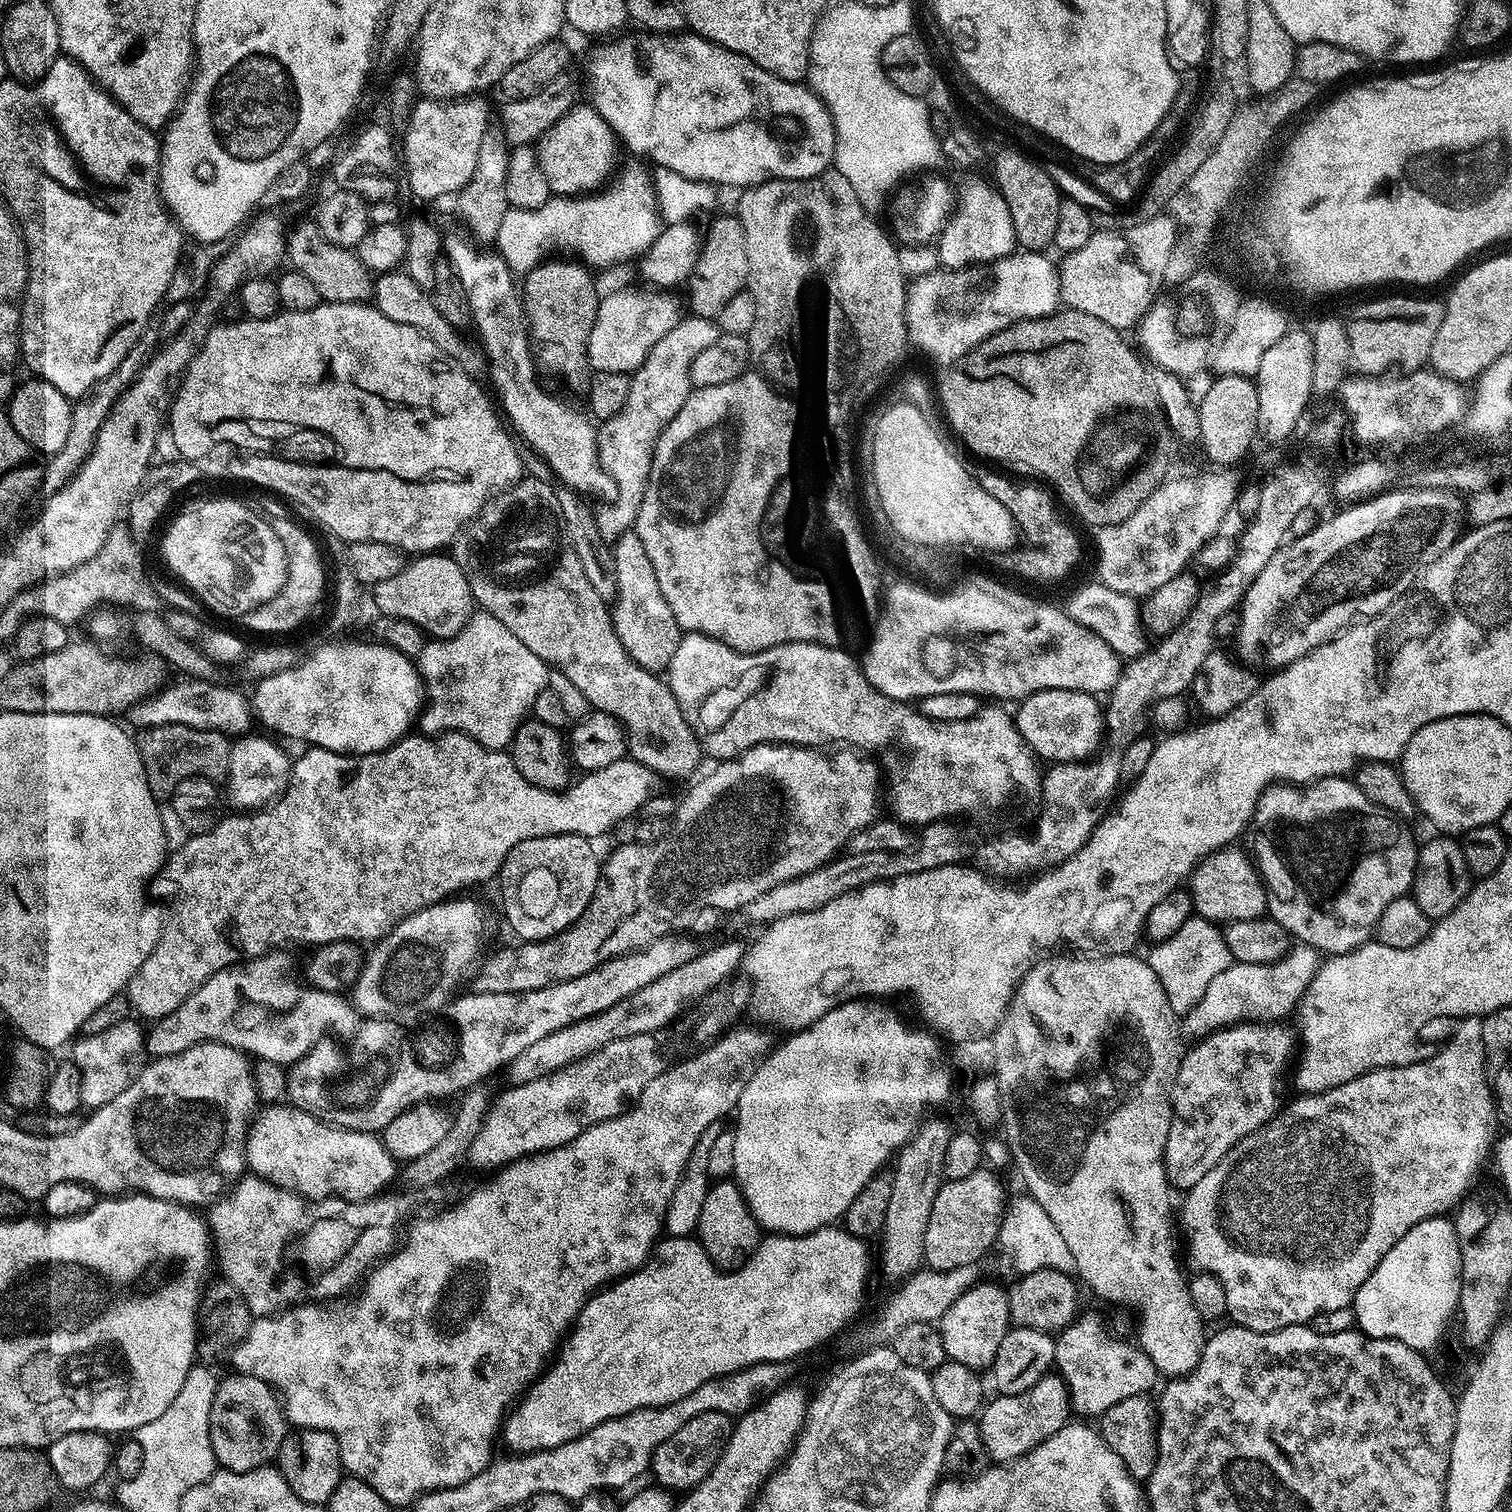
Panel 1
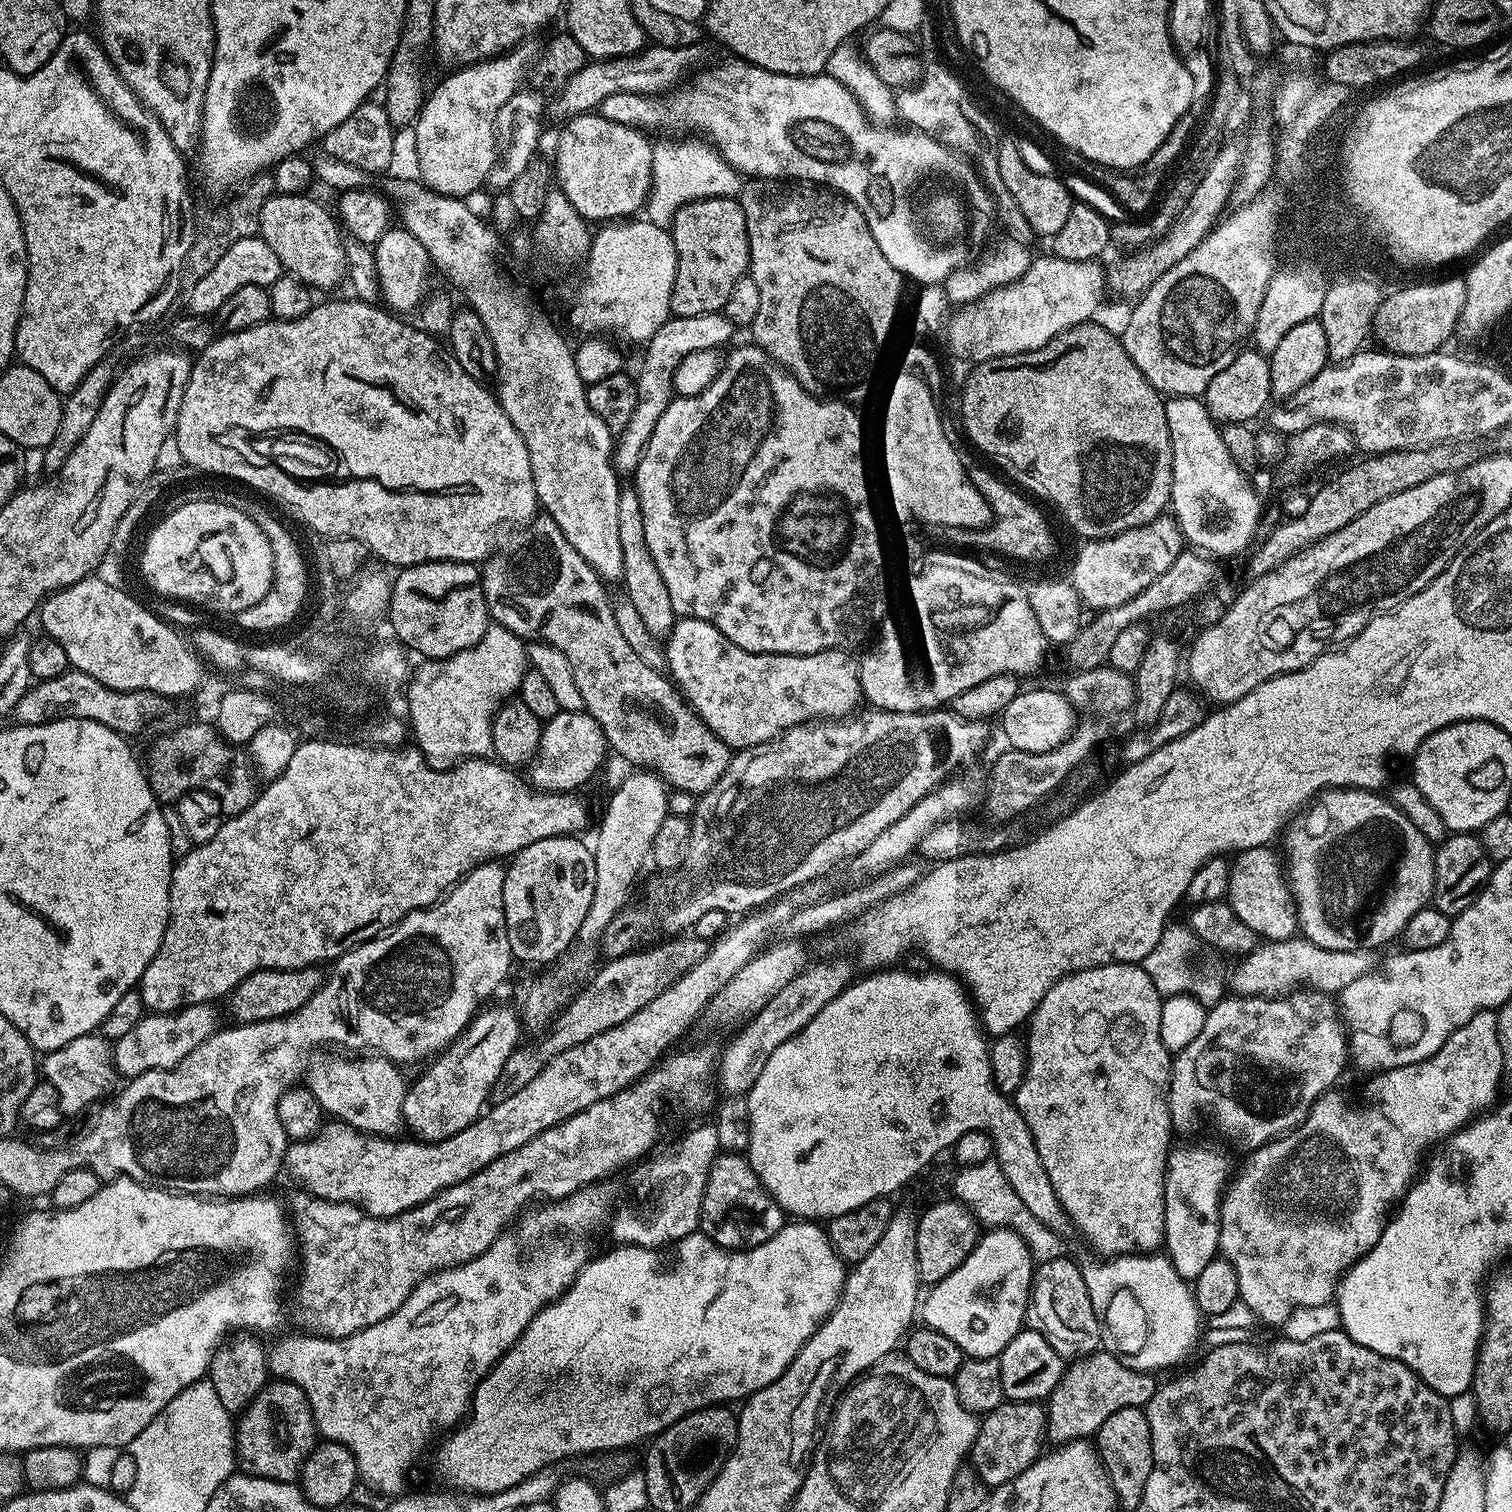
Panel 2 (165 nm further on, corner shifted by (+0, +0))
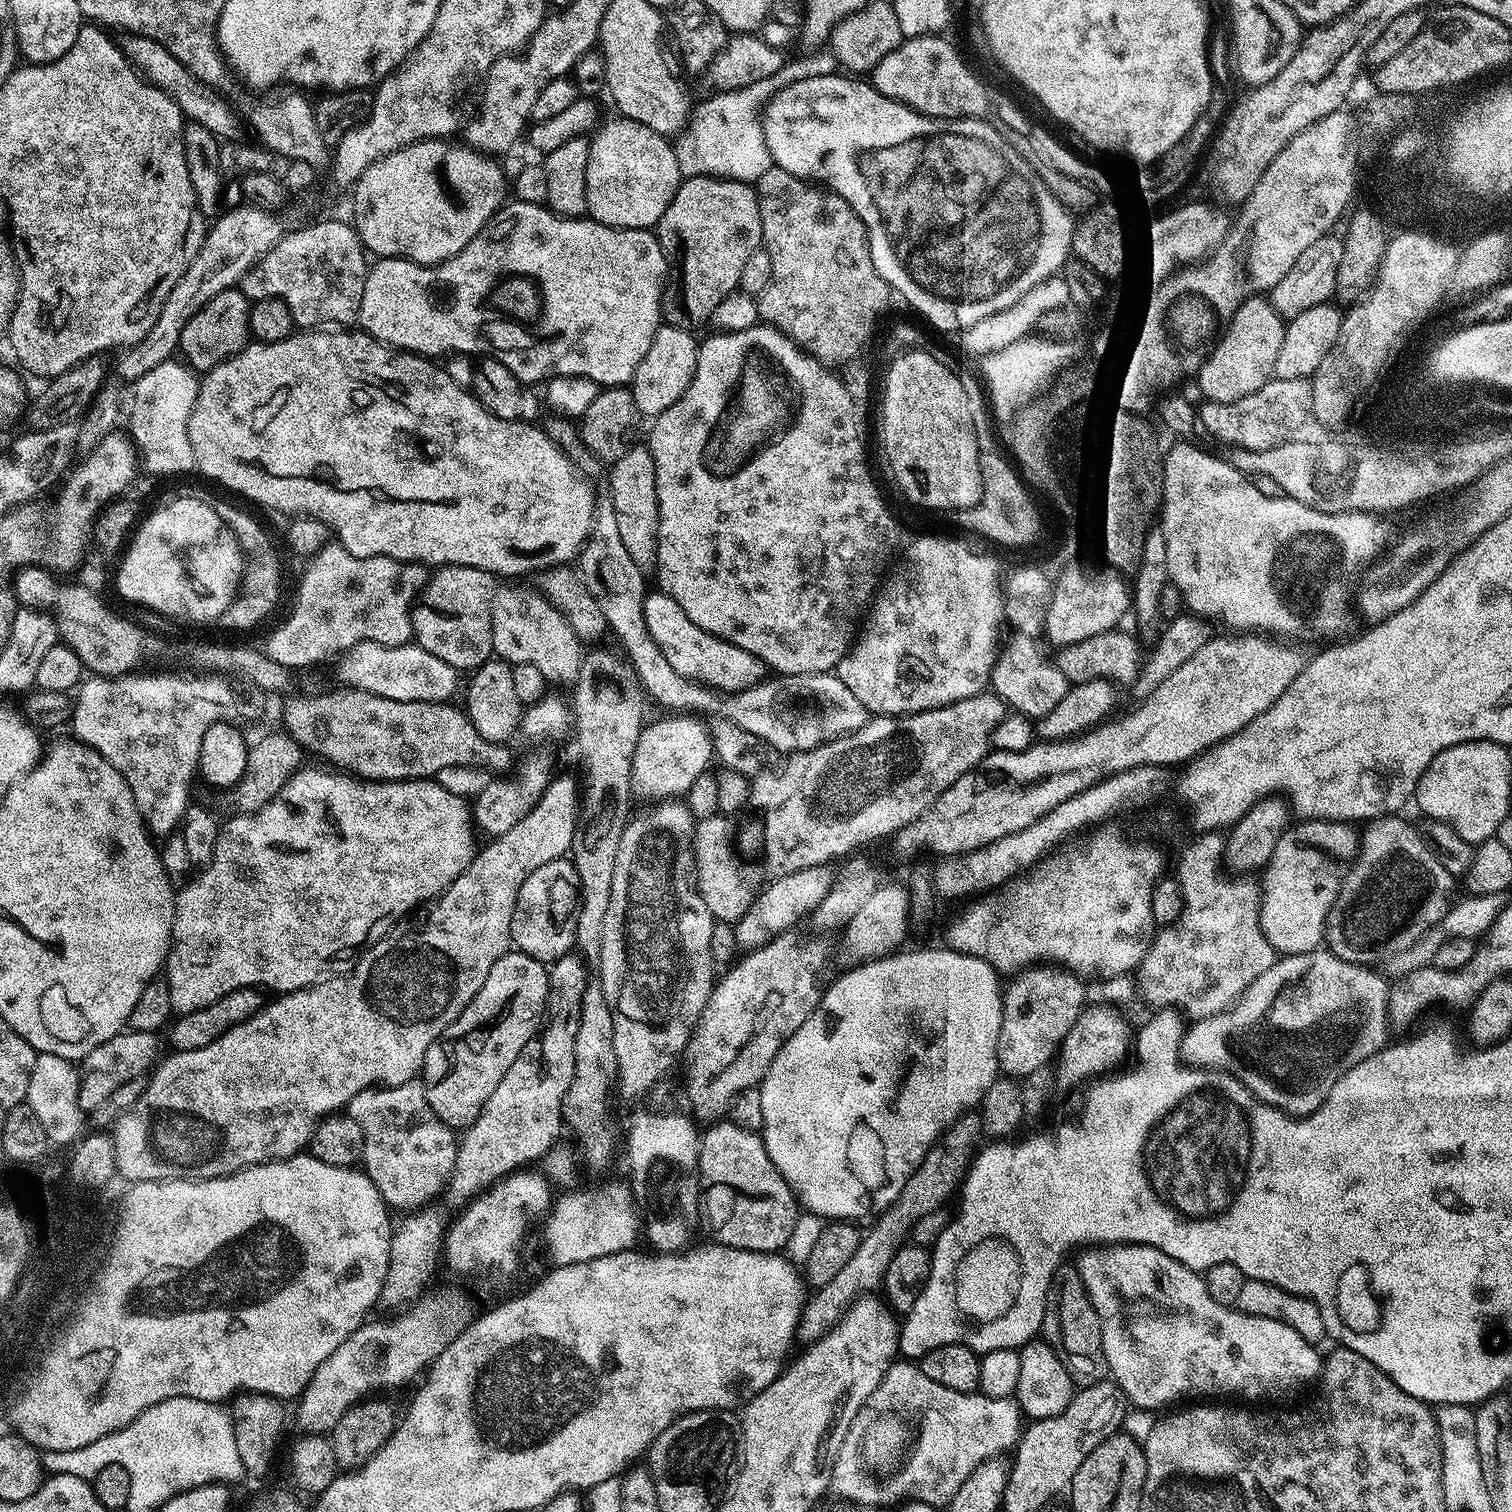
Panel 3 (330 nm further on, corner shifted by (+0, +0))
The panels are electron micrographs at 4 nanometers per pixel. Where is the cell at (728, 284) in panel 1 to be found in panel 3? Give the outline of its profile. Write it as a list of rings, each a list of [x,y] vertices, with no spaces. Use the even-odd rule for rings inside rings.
[[[716,176],[681,179],[670,206],[666,206],[666,214],[662,214],[655,226],[654,235],[660,240],[669,264],[666,291],[663,293],[663,323],[687,329],[703,320],[705,323],[718,302],[739,289],[742,266],[746,266],[750,254],[761,247],[759,204],[755,187],[751,183],[719,179]]]

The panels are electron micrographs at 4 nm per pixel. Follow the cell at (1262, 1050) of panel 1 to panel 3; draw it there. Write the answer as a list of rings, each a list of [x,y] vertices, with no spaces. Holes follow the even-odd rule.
[[[1317,950],[1315,952],[1303,952],[1297,956],[1281,955],[1275,964],[1266,970],[1255,980],[1241,996],[1236,999],[1235,1004],[1226,1008],[1223,1012],[1215,1012],[1213,1016],[1201,1016],[1195,1021],[1196,1024],[1187,1029],[1181,1040],[1180,1058],[1187,1067],[1206,1068],[1214,1072],[1229,1072],[1235,1080],[1240,1080],[1251,1090],[1256,1099],[1261,1100],[1263,1104],[1268,1104],[1272,1108],[1279,1108],[1281,1112],[1288,1113],[1293,1118],[1303,1118],[1311,1116],[1322,1106],[1322,1102],[1334,1090],[1334,1082],[1342,1078],[1358,1062],[1370,1058],[1375,1052],[1380,1051],[1389,1043],[1390,1021],[1388,1019],[1388,993],[1390,984],[1383,975],[1376,973],[1371,967],[1365,966],[1360,962],[1353,962],[1351,959],[1343,960],[1338,958],[1332,952],[1327,950]]]

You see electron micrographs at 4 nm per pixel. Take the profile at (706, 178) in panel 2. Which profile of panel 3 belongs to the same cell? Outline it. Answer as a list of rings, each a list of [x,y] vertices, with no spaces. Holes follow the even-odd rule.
[[[720,92],[706,99],[693,107],[685,126],[677,133],[679,136],[672,144],[681,177],[716,176],[719,179],[755,183],[773,165],[757,116],[762,108],[760,101],[754,92]]]

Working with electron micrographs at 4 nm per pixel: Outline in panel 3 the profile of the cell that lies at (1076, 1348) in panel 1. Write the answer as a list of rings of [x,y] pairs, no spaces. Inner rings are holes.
[[[1105,1378],[1100,1383],[1081,1388],[1057,1416],[1032,1420],[1023,1429],[1015,1445],[1016,1457],[1010,1460],[1010,1479],[1004,1491],[1004,1504],[1044,1504],[1051,1496],[1071,1485],[1078,1466],[1086,1462],[1090,1450],[1121,1427],[1126,1397],[1119,1386]]]

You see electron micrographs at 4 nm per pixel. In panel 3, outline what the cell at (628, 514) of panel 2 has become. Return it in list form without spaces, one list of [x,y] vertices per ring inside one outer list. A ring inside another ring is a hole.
[[[629,447],[622,458],[611,461],[612,473],[608,476],[608,492],[612,495],[610,506],[614,510],[614,522],[618,522],[618,538],[622,538],[622,546],[626,546],[626,554],[630,554],[630,562],[640,572],[655,573],[656,555],[658,554],[658,500],[656,498],[656,475],[654,460],[647,447]]]

